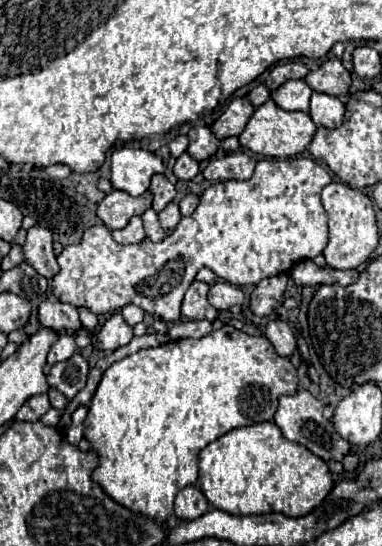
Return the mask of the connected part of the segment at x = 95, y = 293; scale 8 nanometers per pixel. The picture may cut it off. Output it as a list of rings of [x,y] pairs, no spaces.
[[[311,158],[261,160],[257,162],[255,174],[249,180],[211,184],[201,194],[197,210],[191,216],[185,216],[163,242],[151,242],[145,238],[139,244],[121,246],[113,240],[111,228],[103,224],[91,226],[85,230],[79,244],[63,248],[63,252],[57,256],[59,272],[51,282],[53,296],[59,302],[67,302],[75,308],[87,308],[97,316],[117,312],[127,304],[135,304],[153,318],[175,322],[181,316],[179,310],[183,294],[201,268],[213,270],[215,276],[233,286],[253,286],[263,278],[289,272],[291,266],[305,258],[315,258],[321,254],[327,244],[327,212],[319,194],[329,182],[329,172]]]

